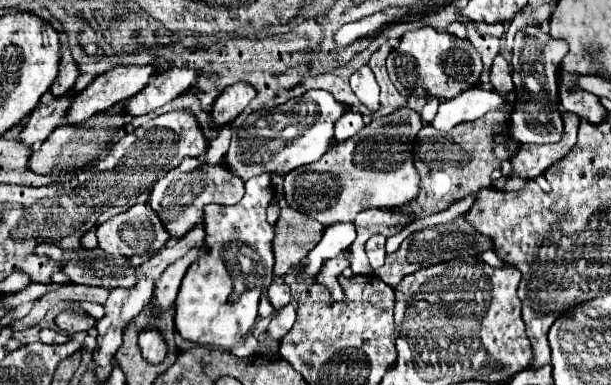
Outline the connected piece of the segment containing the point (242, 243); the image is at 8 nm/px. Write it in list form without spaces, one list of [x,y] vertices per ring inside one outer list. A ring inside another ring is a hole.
[[[264,173],[260,177],[252,177],[250,181],[244,183],[244,187],[246,187],[246,193],[244,193],[242,201],[238,201],[236,205],[224,207],[224,205],[210,203],[204,209],[202,225],[204,225],[204,231],[206,231],[204,245],[208,247],[208,251],[204,255],[198,255],[198,259],[188,267],[188,271],[182,279],[180,291],[178,291],[176,317],[174,317],[176,331],[186,341],[192,341],[196,345],[214,345],[214,347],[222,347],[222,349],[232,349],[236,343],[240,343],[258,317],[260,295],[272,283],[274,227],[266,221],[266,209],[268,209],[270,199],[274,197],[270,175]],[[246,259],[250,261],[248,263],[250,269],[248,267],[244,269]]]

